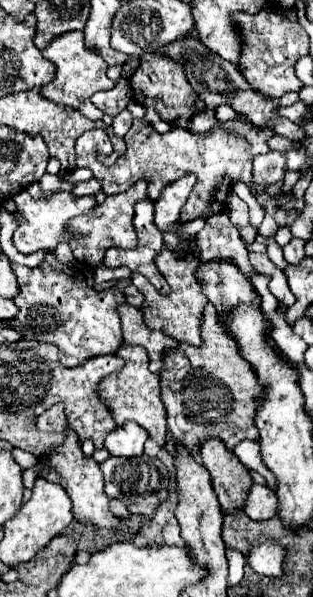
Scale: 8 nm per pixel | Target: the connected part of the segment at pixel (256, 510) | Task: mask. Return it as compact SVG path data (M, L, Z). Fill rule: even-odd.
M252 485L248 491L248 499L244 505L244 513L252 521L264 521L268 517L274 517L278 509L278 497L272 489L266 485Z

